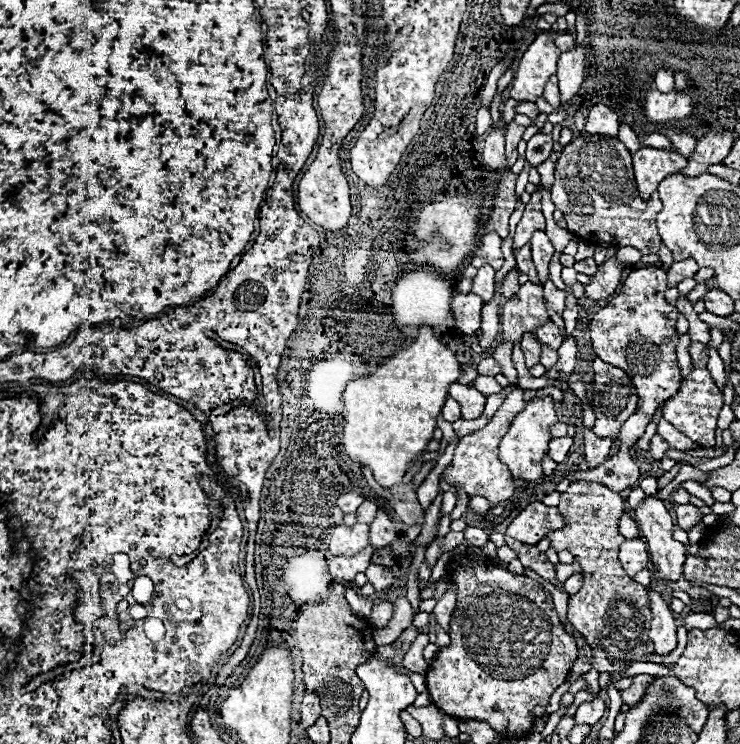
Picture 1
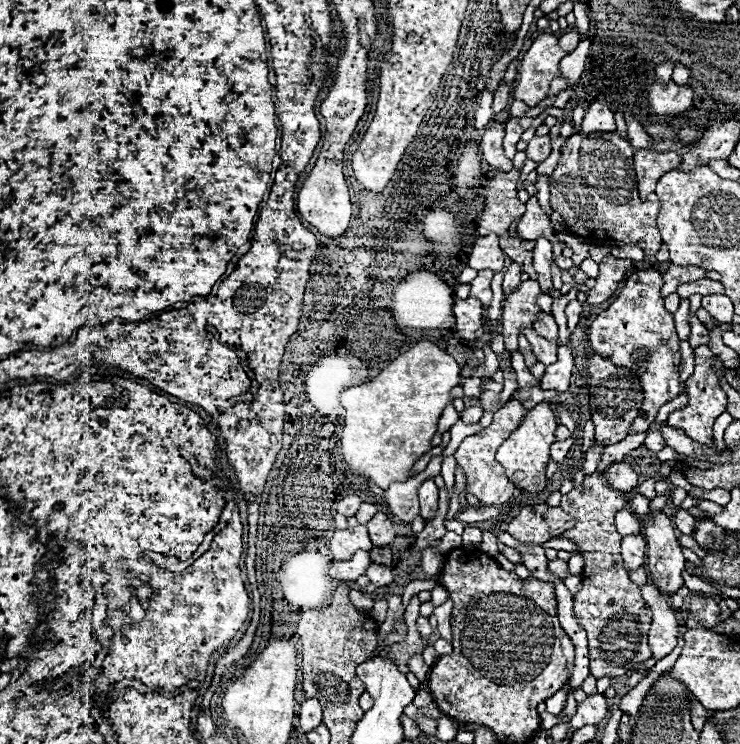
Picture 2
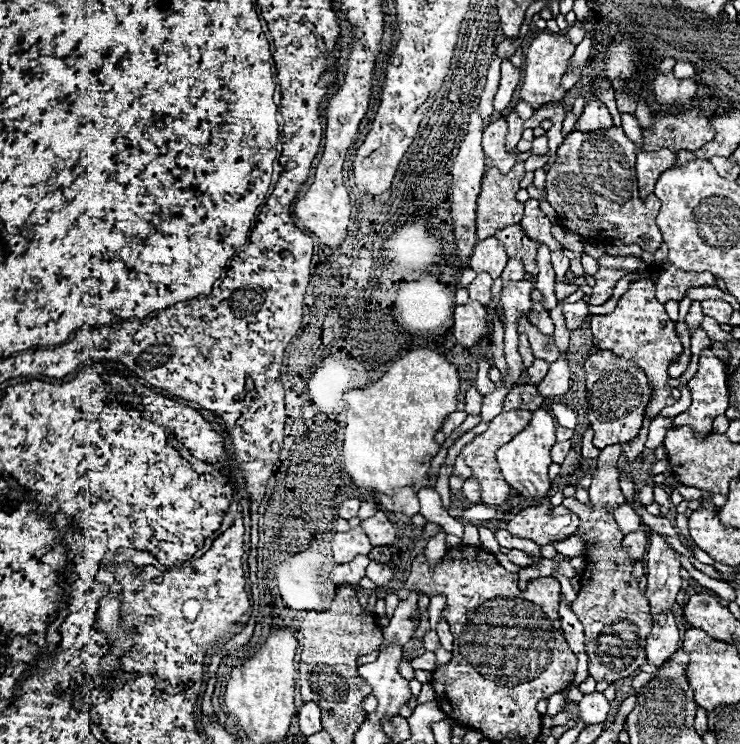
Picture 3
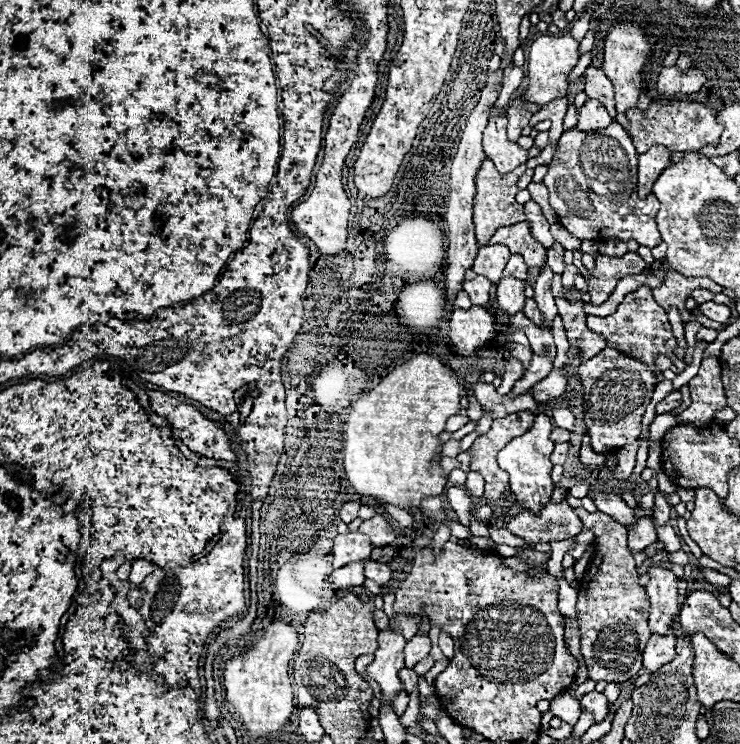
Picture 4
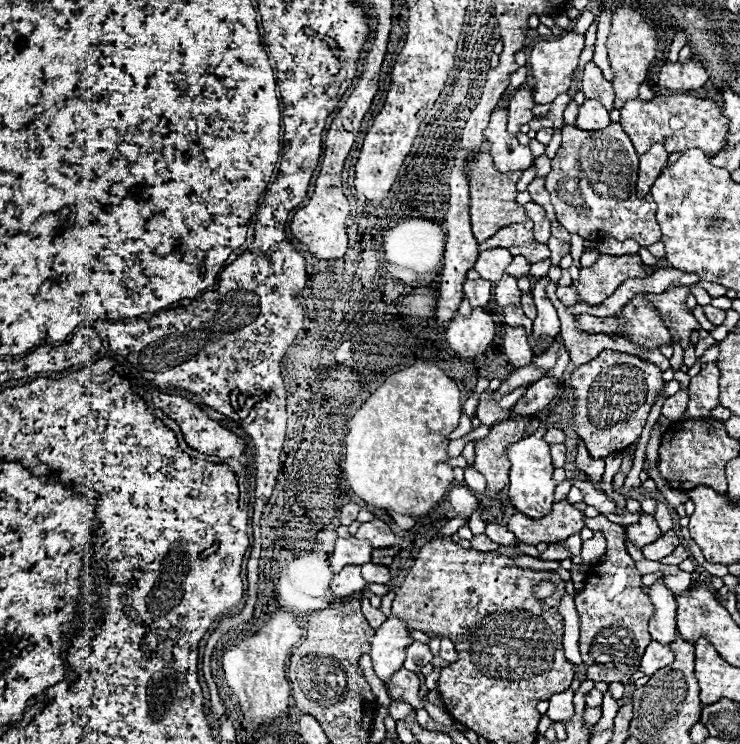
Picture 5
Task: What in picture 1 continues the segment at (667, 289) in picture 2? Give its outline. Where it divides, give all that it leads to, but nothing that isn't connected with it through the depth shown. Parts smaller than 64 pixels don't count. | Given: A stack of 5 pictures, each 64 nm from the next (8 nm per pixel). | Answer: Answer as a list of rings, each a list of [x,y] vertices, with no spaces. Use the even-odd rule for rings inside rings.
[[[686,258],[686,260],[682,260],[682,262],[674,262],[674,264],[668,268],[668,288],[678,286],[682,280],[694,278],[698,270],[700,270],[700,268],[698,268],[698,264],[696,264],[692,258]]]

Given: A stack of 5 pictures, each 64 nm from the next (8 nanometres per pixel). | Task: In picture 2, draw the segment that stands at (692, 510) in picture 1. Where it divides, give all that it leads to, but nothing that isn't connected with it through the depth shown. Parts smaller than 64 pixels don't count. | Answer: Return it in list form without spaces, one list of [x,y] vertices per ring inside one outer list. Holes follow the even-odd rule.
[[[678,510],[676,516],[674,516],[674,524],[682,534],[690,536],[692,530],[694,530],[694,516],[688,514],[688,510]]]

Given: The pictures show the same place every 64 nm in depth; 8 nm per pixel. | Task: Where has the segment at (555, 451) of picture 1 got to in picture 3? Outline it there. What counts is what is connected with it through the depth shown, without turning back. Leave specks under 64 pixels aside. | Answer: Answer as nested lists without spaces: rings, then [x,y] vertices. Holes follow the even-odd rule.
[[[566,440],[566,442],[556,442],[554,448],[552,448],[552,462],[562,464],[564,458],[566,458],[566,454],[568,454],[568,450],[570,450],[570,440]]]

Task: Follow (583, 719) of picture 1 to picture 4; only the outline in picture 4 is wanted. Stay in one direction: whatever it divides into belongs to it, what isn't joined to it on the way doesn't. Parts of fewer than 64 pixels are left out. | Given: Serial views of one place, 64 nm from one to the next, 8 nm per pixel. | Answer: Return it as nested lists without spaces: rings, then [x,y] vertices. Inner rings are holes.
[[[596,690],[590,692],[590,694],[586,694],[586,696],[580,700],[580,704],[582,704],[584,710],[588,710],[588,712],[594,714],[594,720],[596,720],[596,722],[604,720],[604,716],[606,716],[606,712],[608,712],[608,700],[606,700],[606,696],[604,696],[602,692],[596,692]]]

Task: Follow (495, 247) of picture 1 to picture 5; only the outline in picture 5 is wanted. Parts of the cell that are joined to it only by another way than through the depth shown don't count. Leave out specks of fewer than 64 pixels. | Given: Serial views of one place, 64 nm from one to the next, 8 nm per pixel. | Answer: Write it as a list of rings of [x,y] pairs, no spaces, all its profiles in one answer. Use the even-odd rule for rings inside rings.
[[[492,248],[480,252],[474,270],[480,274],[480,278],[498,282],[506,272],[506,266],[510,266],[510,262],[512,262],[512,254],[506,248]]]

